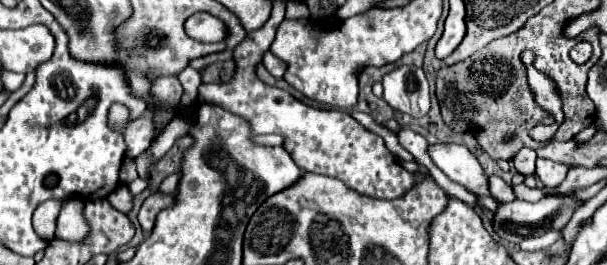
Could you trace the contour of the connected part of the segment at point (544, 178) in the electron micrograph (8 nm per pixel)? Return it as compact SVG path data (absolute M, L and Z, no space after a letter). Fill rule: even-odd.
M539 158L539 160L537 160L537 170L535 170L535 174L537 174L537 178L543 182L543 186L547 186L547 188L557 188L557 186L565 180L567 170L569 170L569 168L565 168L565 164L557 164L557 162Z

